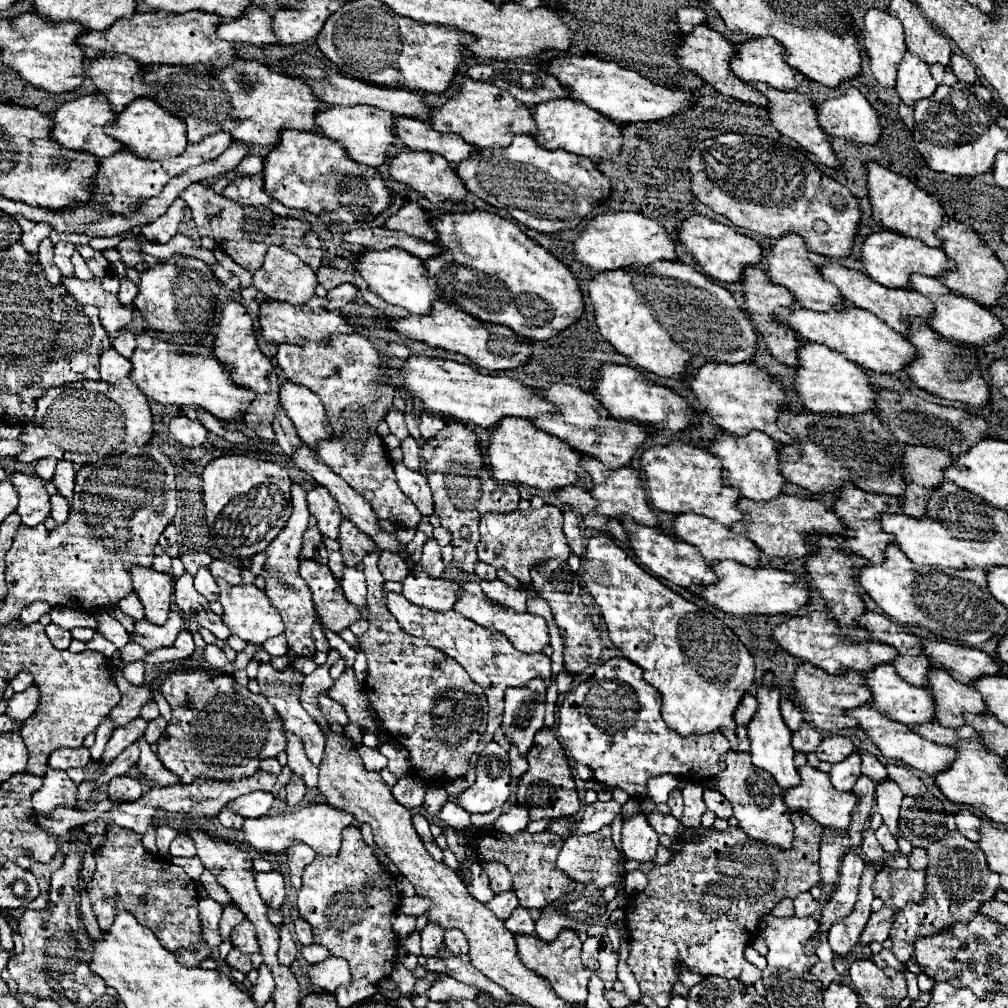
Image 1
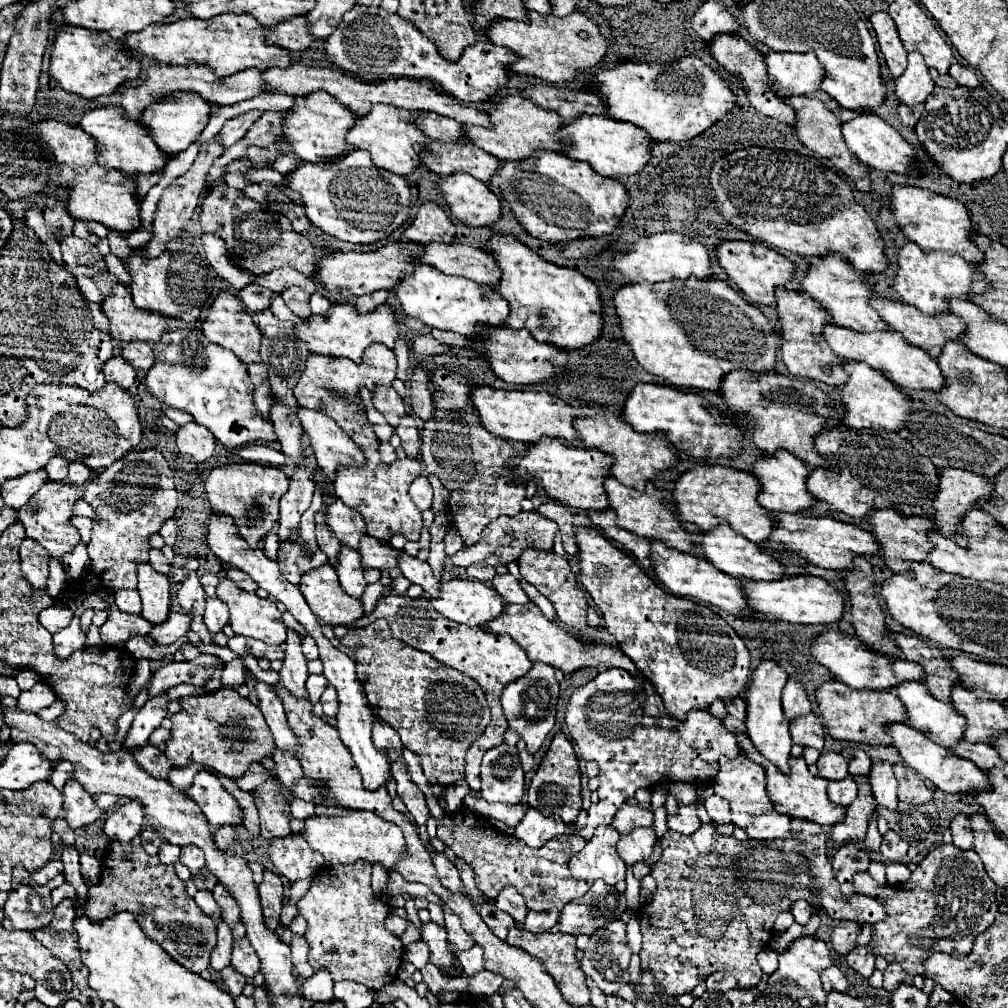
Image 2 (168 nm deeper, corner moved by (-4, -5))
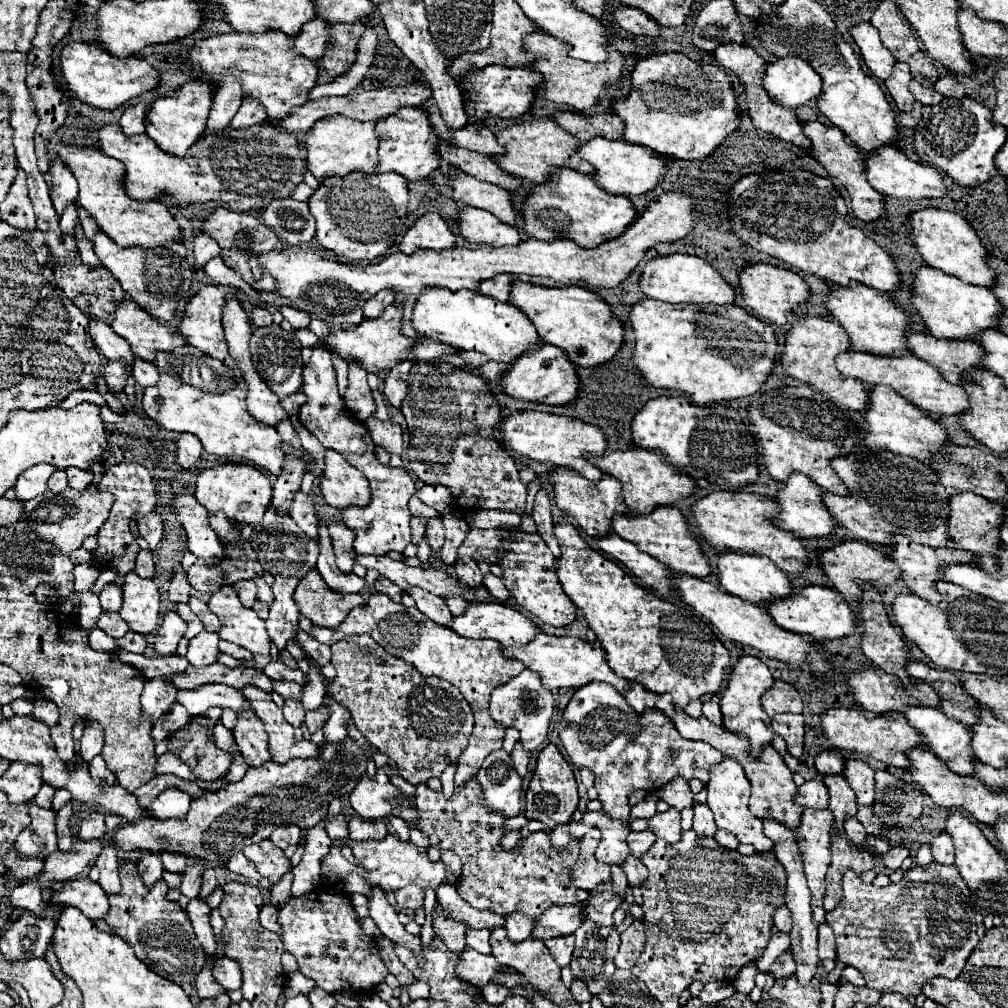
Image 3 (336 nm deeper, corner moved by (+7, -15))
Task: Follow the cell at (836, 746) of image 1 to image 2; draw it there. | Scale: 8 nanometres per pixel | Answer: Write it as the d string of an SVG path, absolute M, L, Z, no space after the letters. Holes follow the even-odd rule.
M823 753L817 761L817 767L819 767L819 777L827 781L841 781L849 775L847 761L839 753Z

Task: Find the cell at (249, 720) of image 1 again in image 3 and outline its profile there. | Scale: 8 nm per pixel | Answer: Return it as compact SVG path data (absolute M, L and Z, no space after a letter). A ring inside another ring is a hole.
M208 715L192 717L184 731L168 733L168 751L178 755L202 781L218 781L228 771L236 751L222 751L214 741L214 725Z

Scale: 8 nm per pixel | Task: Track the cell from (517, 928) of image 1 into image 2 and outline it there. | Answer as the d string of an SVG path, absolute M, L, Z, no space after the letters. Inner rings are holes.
M547 909L547 911L541 911L541 913L529 911L523 927L527 931L533 931L533 933L543 933L543 931L549 931L553 925L557 925L559 915L561 915L559 909Z

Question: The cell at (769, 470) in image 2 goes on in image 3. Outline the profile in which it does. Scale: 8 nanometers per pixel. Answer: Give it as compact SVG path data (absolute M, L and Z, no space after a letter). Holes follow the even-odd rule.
M792 473L780 487L778 495L774 497L776 505L778 505L778 517L772 517L772 523L784 531L790 531L798 537L826 537L834 533L834 521L830 517L830 513L826 511L822 499L822 489L812 483L806 475L802 473Z

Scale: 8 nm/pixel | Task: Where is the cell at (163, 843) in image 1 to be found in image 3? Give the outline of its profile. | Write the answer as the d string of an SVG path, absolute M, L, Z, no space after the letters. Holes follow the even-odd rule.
M148 853L138 861L138 871L148 887L152 887L164 873L164 865L158 857L158 853Z

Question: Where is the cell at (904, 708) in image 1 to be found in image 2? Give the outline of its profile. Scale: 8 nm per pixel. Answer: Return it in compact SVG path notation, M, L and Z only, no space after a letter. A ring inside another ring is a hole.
M907 681L895 689L895 695L907 707L909 725L927 735L931 741L943 745L945 749L953 749L965 733L967 721L957 709L949 703L939 703L931 693L927 693L923 683Z

